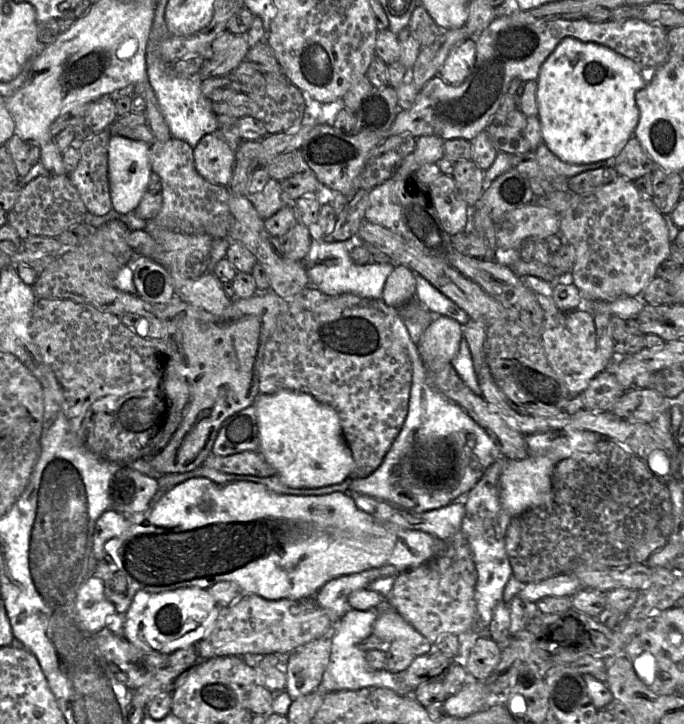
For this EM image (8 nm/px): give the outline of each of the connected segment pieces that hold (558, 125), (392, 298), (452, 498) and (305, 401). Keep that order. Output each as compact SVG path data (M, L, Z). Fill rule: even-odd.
M563 38L541 65L537 77L537 107L543 143L560 160L572 164L595 163L615 158L633 136L639 121L635 94L645 82L632 60L596 43Z
M397 265L386 280L381 299L391 307L401 307L414 299L416 274L407 266Z
M400 315L393 318L391 329L407 350L412 363L413 376L408 413L399 434L379 467L365 478L352 479L348 493L357 492L407 510L426 512L462 501L480 481L485 471L502 456L502 453L486 430L475 422L459 404L451 401L432 386L428 379L428 369L418 351L417 343L411 340Z
M287 389L270 395L259 394L254 404L260 439L258 451L275 468L284 484L292 488L320 488L352 477L353 455L343 436L339 415L332 406L317 401L307 393Z

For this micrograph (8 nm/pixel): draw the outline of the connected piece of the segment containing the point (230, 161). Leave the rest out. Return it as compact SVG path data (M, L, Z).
M217 133L206 134L193 148L197 172L207 181L228 186L236 163L236 151Z

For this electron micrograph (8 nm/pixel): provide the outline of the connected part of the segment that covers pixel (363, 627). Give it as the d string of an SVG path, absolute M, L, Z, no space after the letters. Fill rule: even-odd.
M351 609L333 626L328 636L332 643L330 661L321 683L312 693L380 687L400 695L413 695L414 690L405 682L405 671L394 673L387 669L374 670L366 661L366 652L360 648L360 644L373 633L377 617L377 611Z

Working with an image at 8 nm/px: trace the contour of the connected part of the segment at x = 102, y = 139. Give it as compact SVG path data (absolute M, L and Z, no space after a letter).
M108 128L84 141L79 148L79 163L69 175L87 210L97 216L105 215L113 208L108 175L108 144L111 136Z

